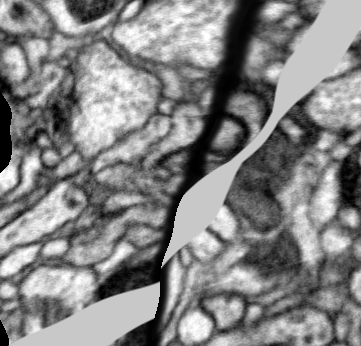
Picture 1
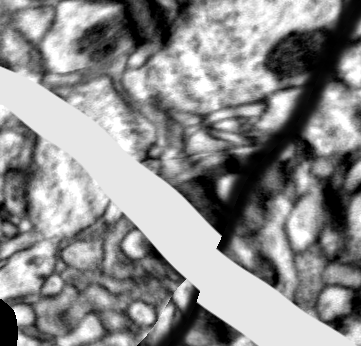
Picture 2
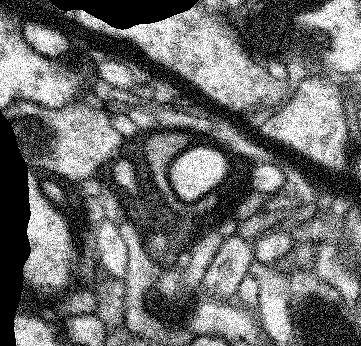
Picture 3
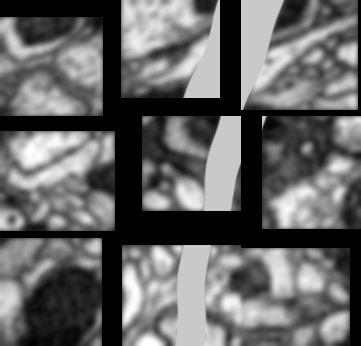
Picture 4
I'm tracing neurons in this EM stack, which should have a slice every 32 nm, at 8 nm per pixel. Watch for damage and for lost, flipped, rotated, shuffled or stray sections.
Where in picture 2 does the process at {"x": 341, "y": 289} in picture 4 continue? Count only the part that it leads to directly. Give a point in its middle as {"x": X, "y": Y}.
{"x": 337, "y": 274}

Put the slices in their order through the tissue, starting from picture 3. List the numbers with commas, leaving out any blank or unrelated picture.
3, 2, 1, 4

